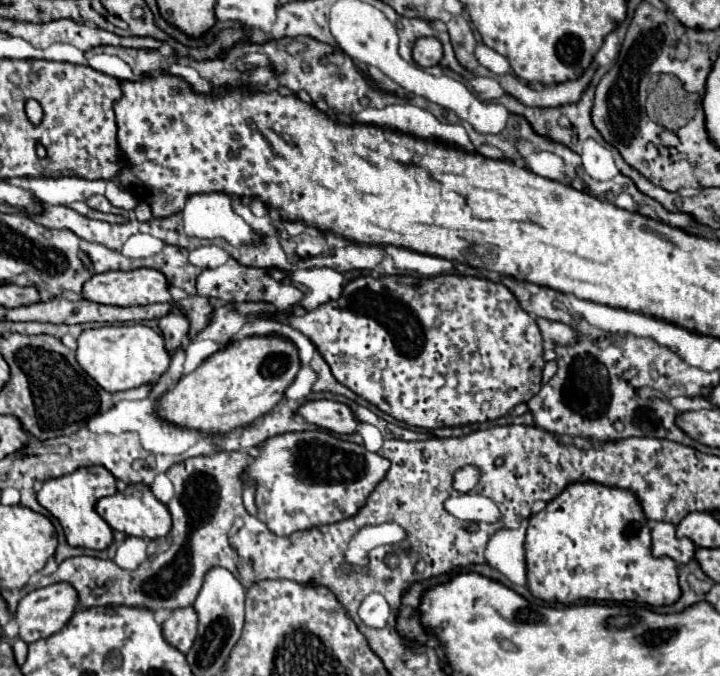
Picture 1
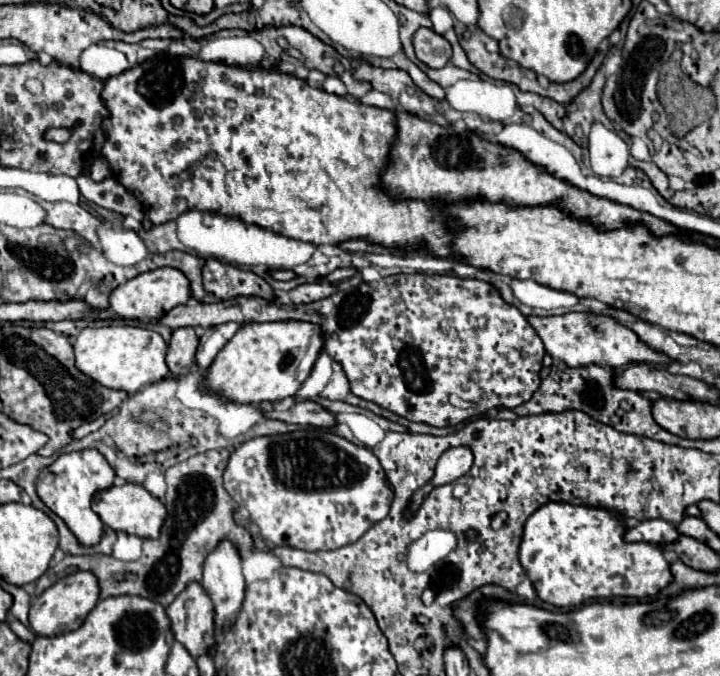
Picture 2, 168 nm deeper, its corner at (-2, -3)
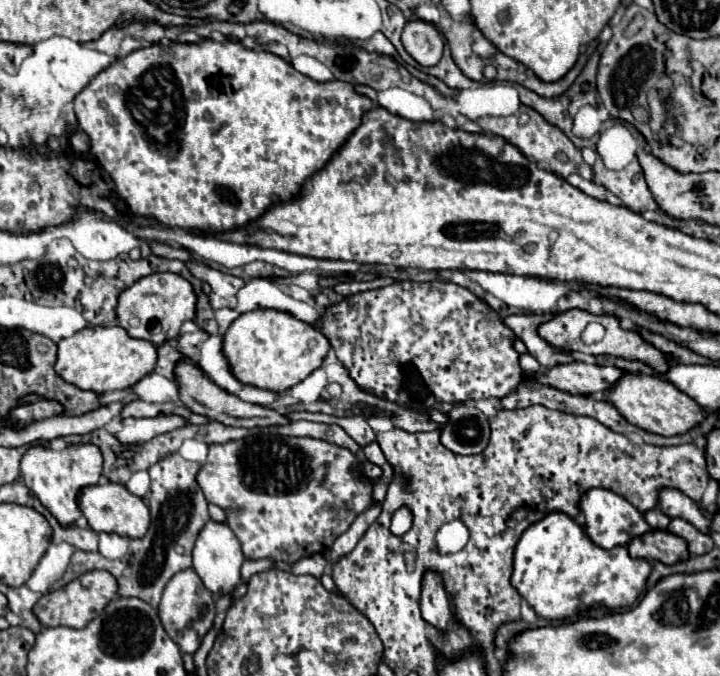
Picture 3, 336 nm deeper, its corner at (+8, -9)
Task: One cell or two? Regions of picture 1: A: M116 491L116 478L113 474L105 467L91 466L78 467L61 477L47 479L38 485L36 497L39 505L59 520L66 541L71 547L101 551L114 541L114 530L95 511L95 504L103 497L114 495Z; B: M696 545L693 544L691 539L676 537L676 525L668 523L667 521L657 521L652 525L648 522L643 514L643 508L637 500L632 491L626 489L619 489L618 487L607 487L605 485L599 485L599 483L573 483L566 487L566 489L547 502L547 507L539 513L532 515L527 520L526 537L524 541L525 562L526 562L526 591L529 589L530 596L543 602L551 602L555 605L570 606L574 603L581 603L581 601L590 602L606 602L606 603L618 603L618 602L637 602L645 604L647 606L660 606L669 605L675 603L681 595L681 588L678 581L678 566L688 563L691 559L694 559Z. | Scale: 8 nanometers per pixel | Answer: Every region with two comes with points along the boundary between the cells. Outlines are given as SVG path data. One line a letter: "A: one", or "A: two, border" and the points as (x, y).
A: one
B: two, border (651, 525), (649, 543), (651, 553), (655, 557), (669, 556), (677, 566)

